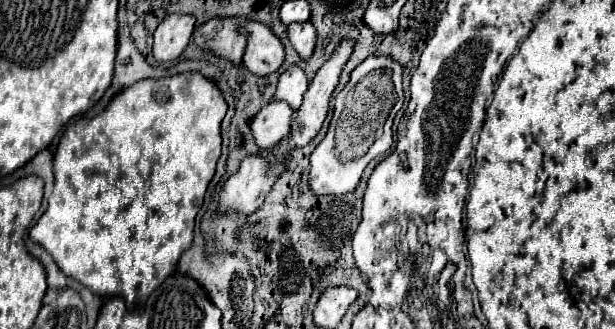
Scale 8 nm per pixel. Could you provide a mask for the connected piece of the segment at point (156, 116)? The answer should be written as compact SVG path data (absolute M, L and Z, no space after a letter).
M198 71L192 73L180 73L174 77L168 77L164 81L154 81L154 79L144 79L136 83L130 89L124 89L120 95L116 95L110 105L104 109L104 113L96 115L94 119L78 119L74 125L70 125L56 149L54 155L54 191L48 197L48 209L44 215L34 223L30 229L30 237L34 241L40 241L40 245L58 261L58 267L62 273L68 277L74 277L76 281L82 281L90 291L98 295L118 295L126 301L126 305L138 305L142 297L148 297L168 275L176 271L180 255L190 249L192 239L194 239L194 219L204 203L204 193L208 189L208 183L212 181L216 173L216 163L220 159L220 147L222 147L222 137L220 137L220 123L228 111L228 105L224 101L224 95L218 87L216 81L204 77Z

